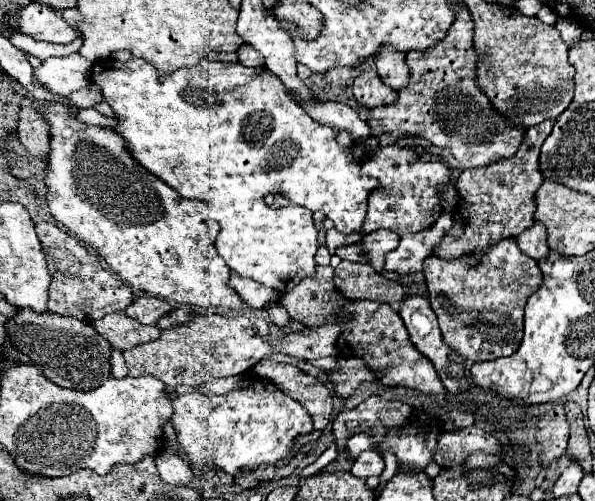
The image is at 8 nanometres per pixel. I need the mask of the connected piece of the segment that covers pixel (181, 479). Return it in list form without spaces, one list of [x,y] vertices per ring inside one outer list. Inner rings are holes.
[[[160,451],[156,455],[156,467],[164,483],[170,485],[188,485],[194,479],[194,471],[190,465],[186,465],[178,455]]]

